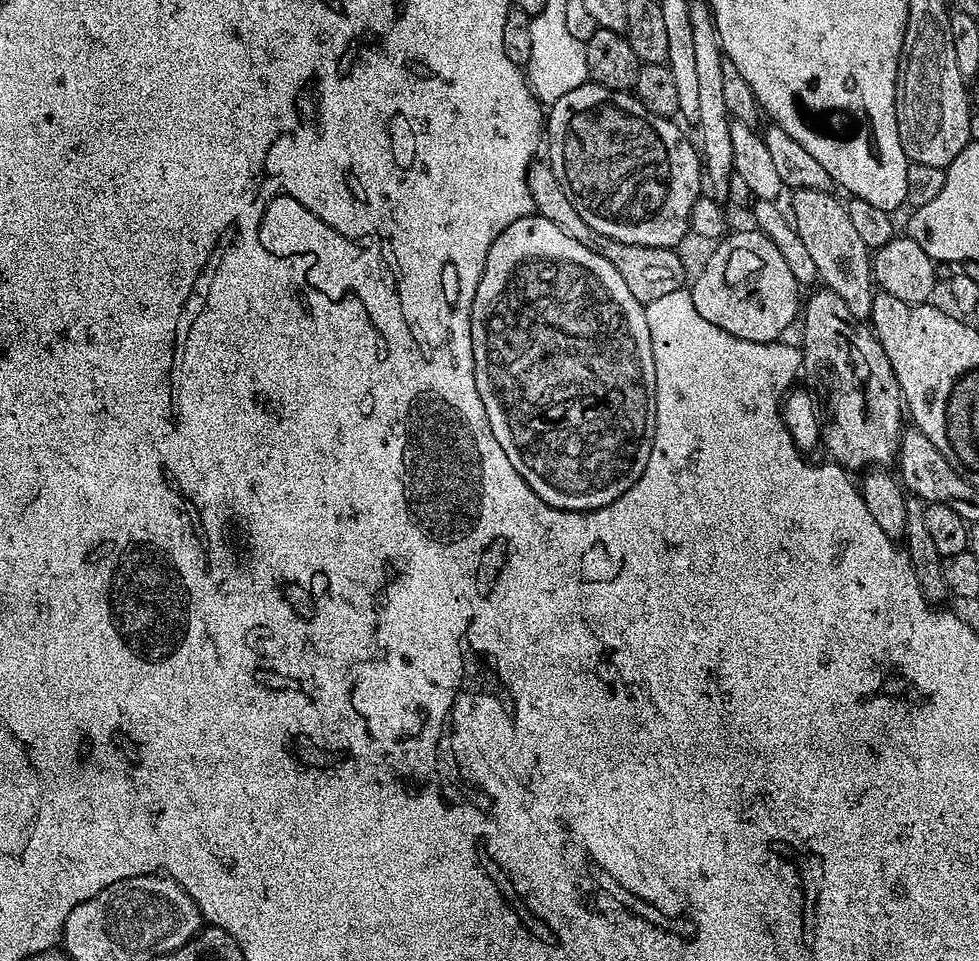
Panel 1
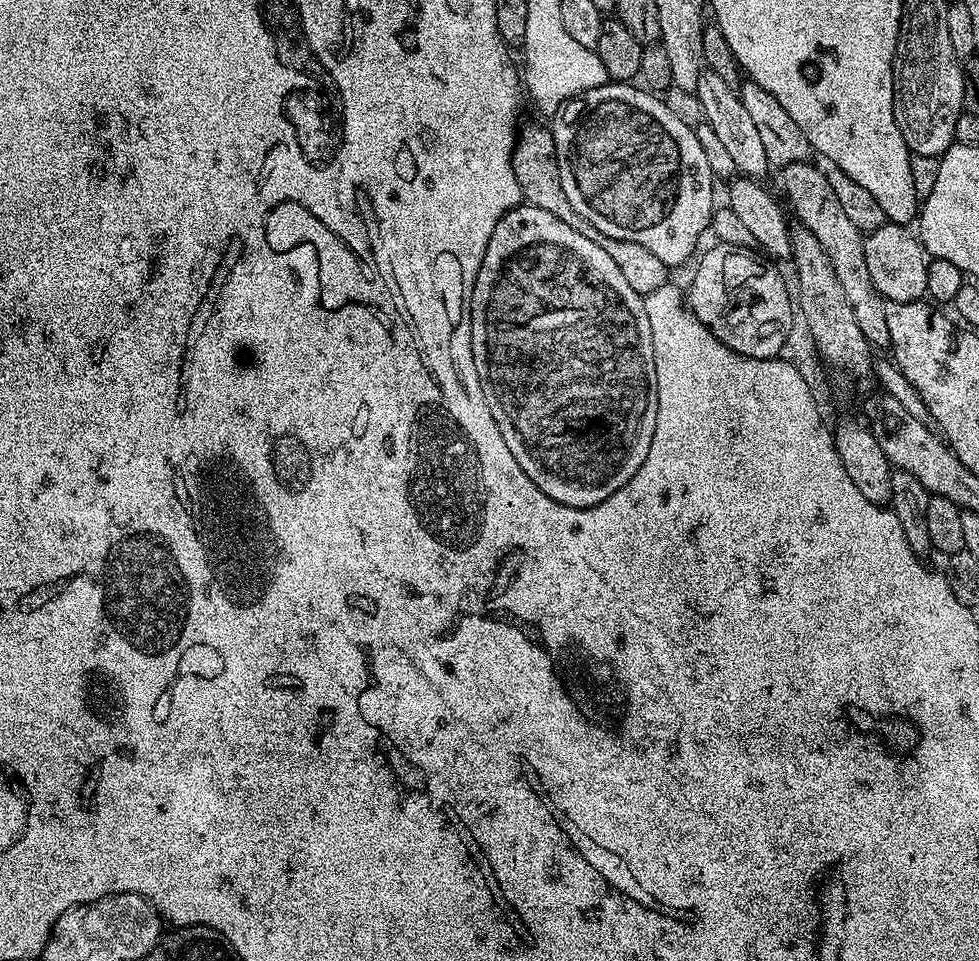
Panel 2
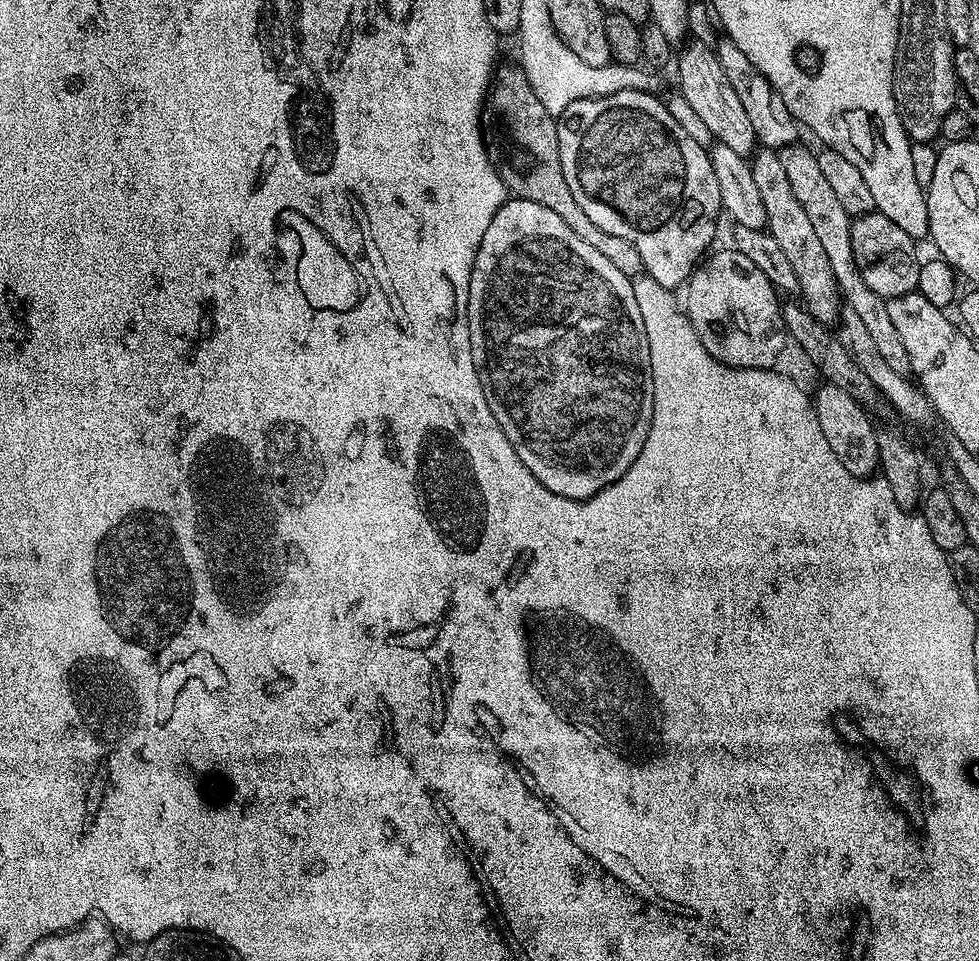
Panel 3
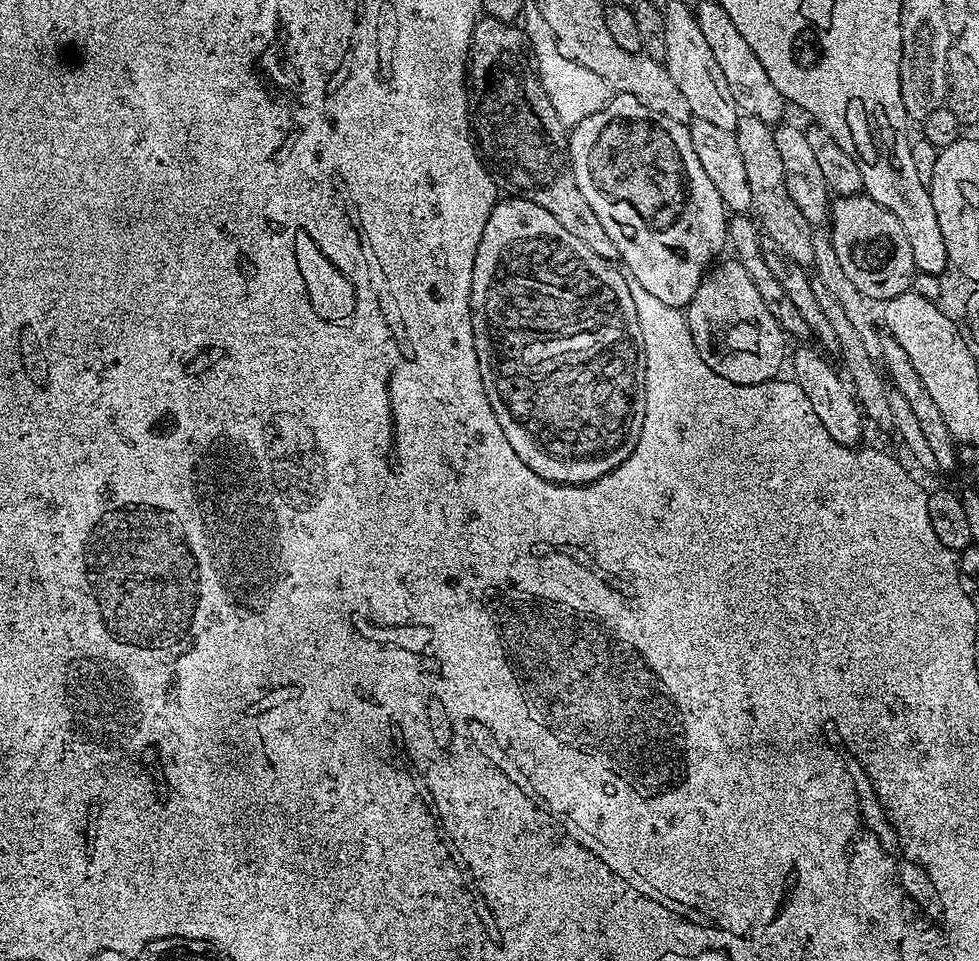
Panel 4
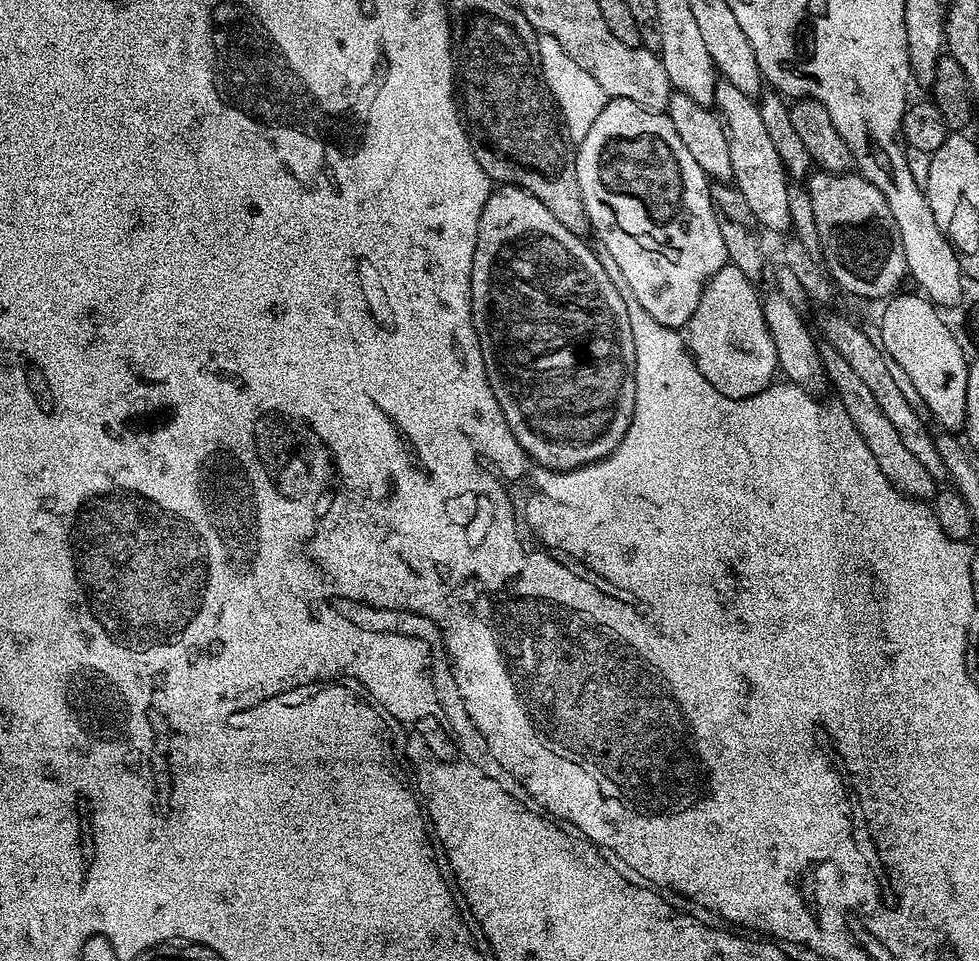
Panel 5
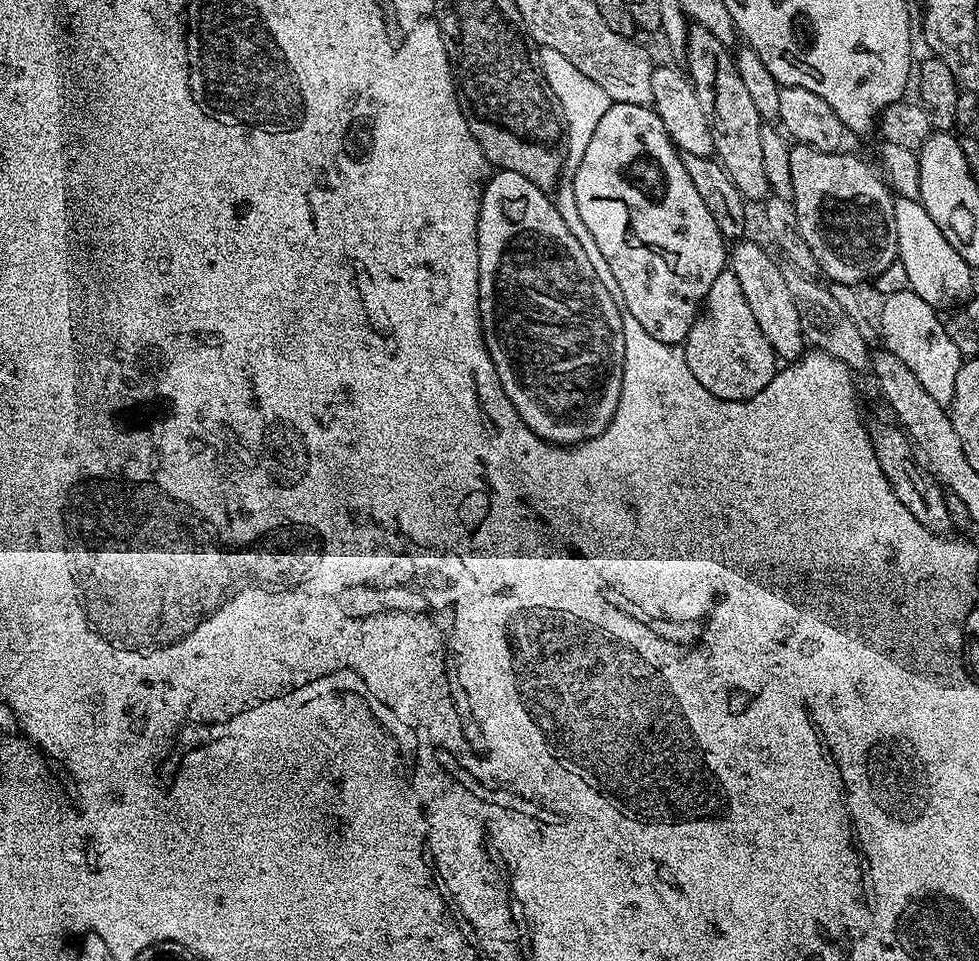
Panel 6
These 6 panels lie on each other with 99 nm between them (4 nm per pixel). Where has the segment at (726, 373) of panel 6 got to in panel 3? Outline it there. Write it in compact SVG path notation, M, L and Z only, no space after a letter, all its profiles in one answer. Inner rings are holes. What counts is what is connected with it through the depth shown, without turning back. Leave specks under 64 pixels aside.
M735 250L715 252L686 281L688 321L694 326L702 346L706 346L706 350L718 362L731 368L772 368L775 360L784 352L784 340L786 344L784 319L780 313L782 300L779 300L778 289L772 285L770 278L766 278L766 274L762 274L762 270L758 270L754 262L750 262L750 258L746 258L746 254Z

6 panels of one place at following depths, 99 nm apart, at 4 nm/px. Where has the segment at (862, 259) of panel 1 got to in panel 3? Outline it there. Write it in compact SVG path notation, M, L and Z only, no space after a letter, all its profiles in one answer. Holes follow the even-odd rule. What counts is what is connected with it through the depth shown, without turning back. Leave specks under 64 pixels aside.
M797 142L779 149L779 154L782 158L782 166L786 169L786 175L790 178L790 186L794 189L802 210L806 210L807 216L810 217L810 223L814 225L814 231L818 233L818 239L826 250L826 258L830 261L830 270L834 270L834 278L840 287L843 303L859 314L877 350L895 373L911 377L910 354L906 354L906 346L898 335L894 321L890 319L888 300L874 294L874 290L870 290L870 286L862 282L862 274L854 258L854 246L850 242L853 217L848 216L846 210L842 210L838 198L826 182L826 177L822 175L816 152L808 149L804 142Z

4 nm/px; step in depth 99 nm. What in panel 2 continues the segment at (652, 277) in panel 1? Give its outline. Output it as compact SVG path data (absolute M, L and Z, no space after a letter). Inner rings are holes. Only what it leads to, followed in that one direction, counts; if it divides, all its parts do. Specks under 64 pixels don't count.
M528 124L525 128L523 125L519 129L516 146L512 149L512 169L514 178L518 178L521 197L538 210L546 210L546 214L554 214L554 218L566 222L566 226L570 226L570 230L578 230L578 234L582 234L582 238L590 238L590 242L594 242L594 246L606 250L606 254L610 254L610 258L618 265L618 270L622 270L626 283L639 296L646 297L654 290L658 290L658 286L669 283L670 268L669 265L662 262L662 258L650 254L650 250L646 250L646 246L642 246L638 242L626 242L602 234L602 230L590 226L590 222L586 222L586 218L582 218L582 214L578 214L578 210L574 210L574 206L570 206L570 202L562 190L562 178L558 170L554 138L547 127L539 128L536 124Z

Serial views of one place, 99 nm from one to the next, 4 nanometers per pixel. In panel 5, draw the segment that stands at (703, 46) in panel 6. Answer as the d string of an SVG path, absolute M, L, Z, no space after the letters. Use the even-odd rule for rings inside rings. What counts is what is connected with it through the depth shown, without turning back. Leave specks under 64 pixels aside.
M723 78L716 81L714 98L714 111L720 117L726 143L730 146L730 166L736 189L742 194L742 198L746 198L750 210L754 210L757 225L765 229L768 227L772 232L787 233L792 227L788 197L790 178L784 171L782 158L778 158L778 150L774 150L774 142L762 122L759 103L753 97L742 94L738 86L732 86Z

